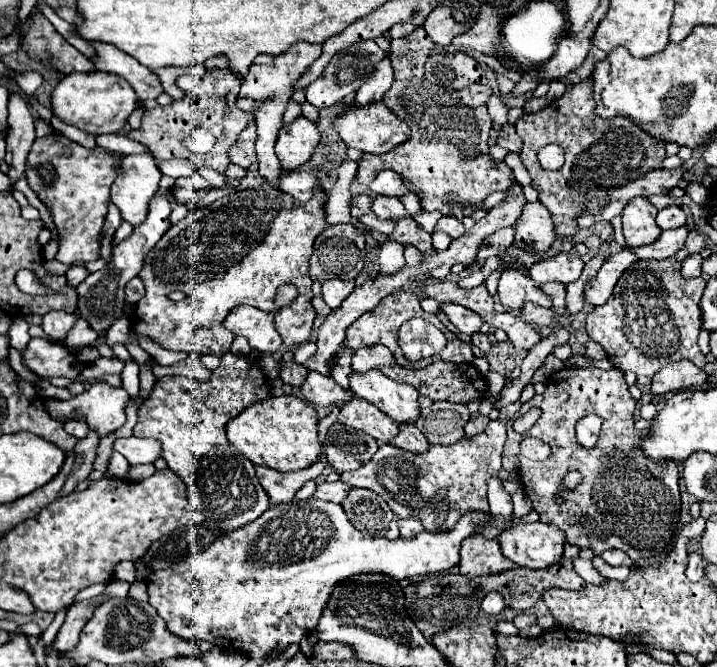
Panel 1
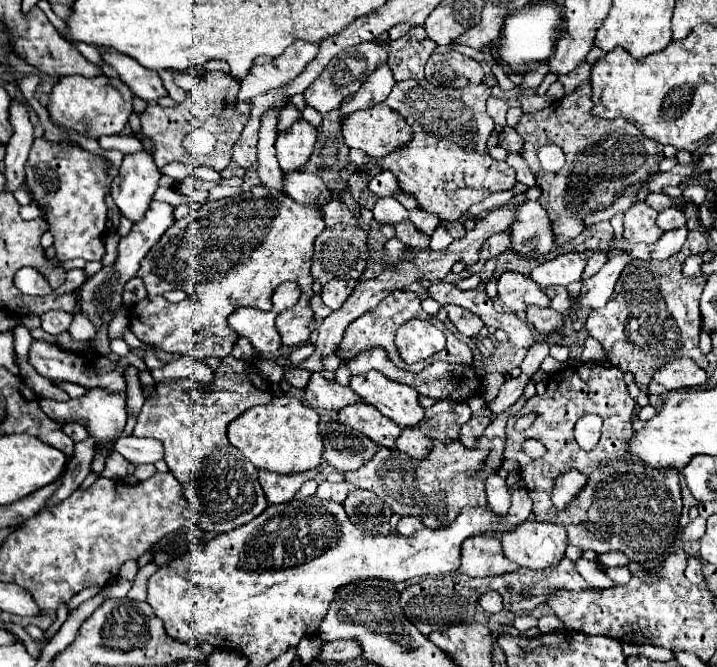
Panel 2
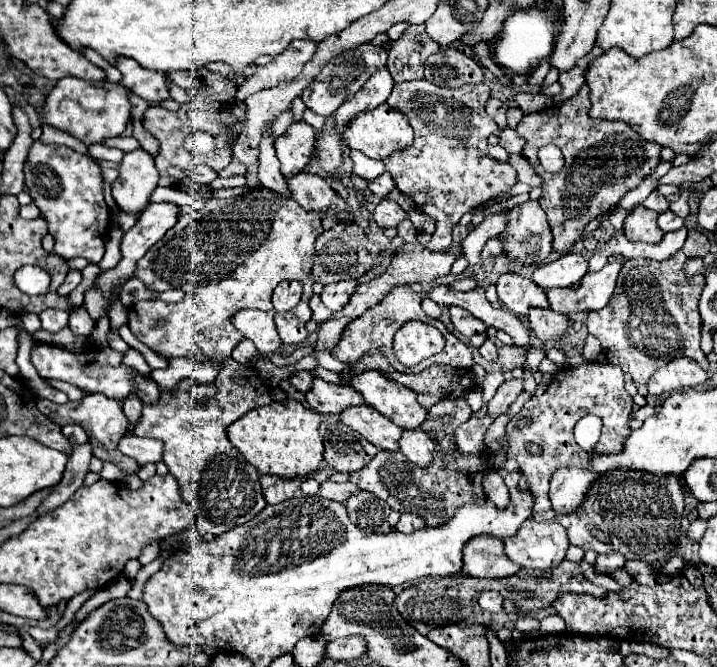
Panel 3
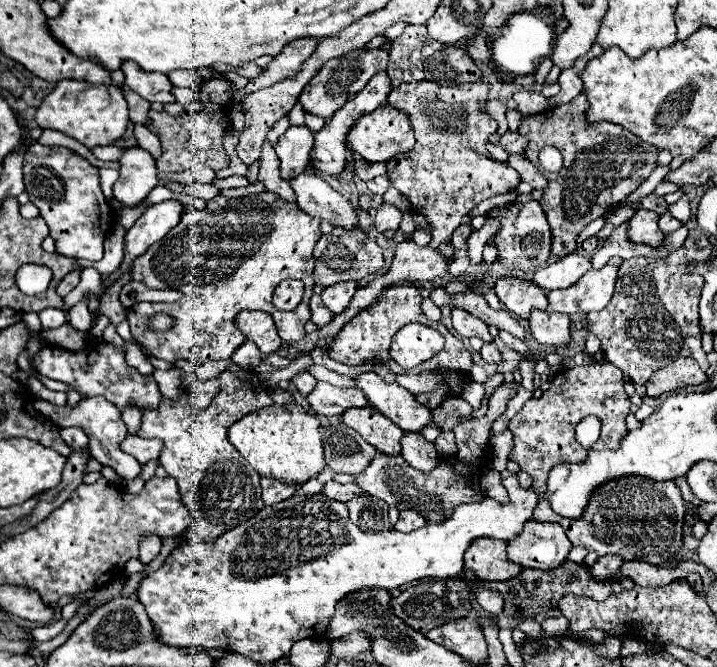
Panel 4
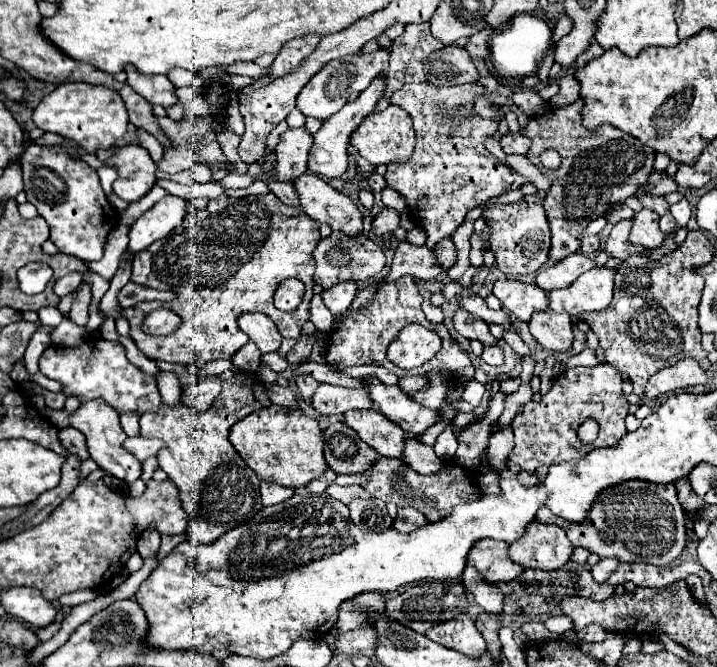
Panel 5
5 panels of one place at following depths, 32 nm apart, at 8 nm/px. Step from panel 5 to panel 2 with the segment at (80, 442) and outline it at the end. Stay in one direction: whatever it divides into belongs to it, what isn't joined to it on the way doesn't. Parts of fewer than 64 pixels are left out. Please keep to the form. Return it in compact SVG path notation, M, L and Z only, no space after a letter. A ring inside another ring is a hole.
M66 422L66 424L62 426L62 430L64 430L70 438L74 438L76 442L80 442L80 440L84 440L84 438L88 436L86 426L82 426L80 422Z

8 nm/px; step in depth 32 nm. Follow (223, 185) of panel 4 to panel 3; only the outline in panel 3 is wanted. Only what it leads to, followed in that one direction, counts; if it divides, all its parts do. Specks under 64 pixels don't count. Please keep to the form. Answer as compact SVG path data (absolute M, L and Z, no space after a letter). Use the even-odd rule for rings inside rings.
M232 176L229 178L218 177L216 180L209 184L212 189L219 188L234 188L234 187L244 187L246 184L246 179L244 176Z

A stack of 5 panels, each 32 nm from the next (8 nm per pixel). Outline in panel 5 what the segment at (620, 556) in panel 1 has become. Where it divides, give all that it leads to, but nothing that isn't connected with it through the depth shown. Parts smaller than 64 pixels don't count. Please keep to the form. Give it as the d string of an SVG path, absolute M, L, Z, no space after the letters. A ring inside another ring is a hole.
M602 558L596 566L592 566L592 576L594 576L594 580L596 582L606 582L610 576L612 576L612 572L618 568L618 560L614 560L614 558Z

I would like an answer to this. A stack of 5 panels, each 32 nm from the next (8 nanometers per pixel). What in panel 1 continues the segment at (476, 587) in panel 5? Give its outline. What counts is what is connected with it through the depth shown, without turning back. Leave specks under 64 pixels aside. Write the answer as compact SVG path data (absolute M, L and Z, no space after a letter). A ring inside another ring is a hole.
M498 592L486 594L486 598L482 600L482 610L486 614L490 614L490 616L500 614L504 610L504 598L502 598L502 594L498 594Z

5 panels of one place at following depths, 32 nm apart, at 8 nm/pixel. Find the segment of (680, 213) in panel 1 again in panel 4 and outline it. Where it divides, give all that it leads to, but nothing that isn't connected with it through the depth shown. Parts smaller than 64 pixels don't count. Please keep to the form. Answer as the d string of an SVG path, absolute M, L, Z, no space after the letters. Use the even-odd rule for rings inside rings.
M666 212L666 214L662 214L662 216L660 216L660 230L662 230L664 234L674 232L674 230L678 230L680 226L682 226L682 222L680 222L680 220L676 220L670 212Z

